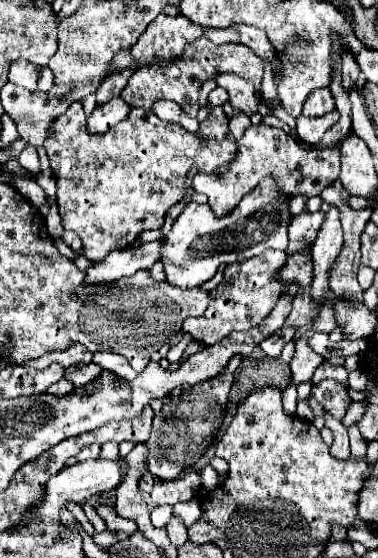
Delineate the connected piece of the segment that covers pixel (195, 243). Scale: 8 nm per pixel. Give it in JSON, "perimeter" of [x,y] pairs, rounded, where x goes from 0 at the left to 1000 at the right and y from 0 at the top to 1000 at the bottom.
{"perimeter":[[[693,323],[677,344],[661,344],[635,358],[635,366],[593,391],[571,391],[550,366],[492,366],[487,380],[460,394],[429,437],[423,470],[434,473],[439,505],[466,516],[513,516],[550,505],[582,473],[614,473],[624,466],[651,466],[693,455],[709,444],[757,448],[762,419],[757,405],[772,384],[757,373],[762,351],[730,344],[720,323]]]}

